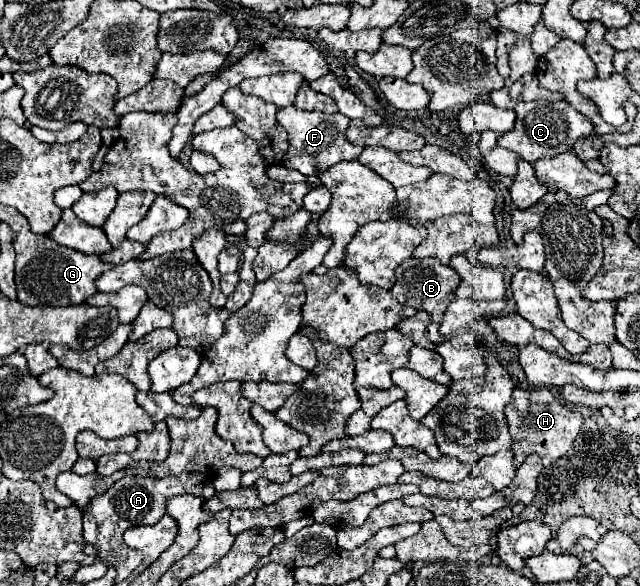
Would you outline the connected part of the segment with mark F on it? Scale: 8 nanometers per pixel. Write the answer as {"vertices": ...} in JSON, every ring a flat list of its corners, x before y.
{"vertices":[[290,105,290,107,278,109,276,121,288,133,288,149,284,153,282,165,286,165,288,169,296,169,302,175,320,175,320,171,326,171,328,167,336,165,340,161,358,159,362,153,362,147,352,145,344,139,344,131,348,129,350,119,340,113,320,115,318,111,308,113,308,111,300,111]]}

